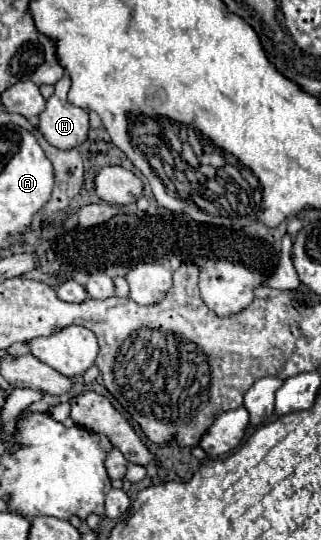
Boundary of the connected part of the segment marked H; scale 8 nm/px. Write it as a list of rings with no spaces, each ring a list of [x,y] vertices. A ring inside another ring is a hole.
[[[63,75],[55,83],[55,93],[39,113],[39,131],[57,149],[73,149],[85,143],[89,133],[89,115],[85,109],[67,101],[71,79]]]

